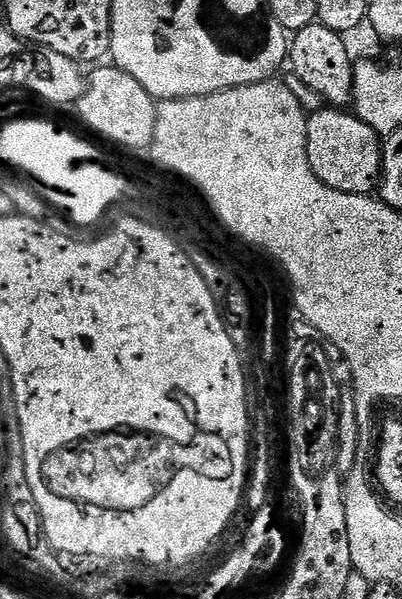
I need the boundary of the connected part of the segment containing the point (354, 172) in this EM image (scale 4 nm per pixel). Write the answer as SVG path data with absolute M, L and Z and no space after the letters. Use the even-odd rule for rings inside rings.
M321 107L311 114L306 127L306 147L314 175L334 191L371 194L382 180L384 154L381 134L362 123L355 112L340 107Z

